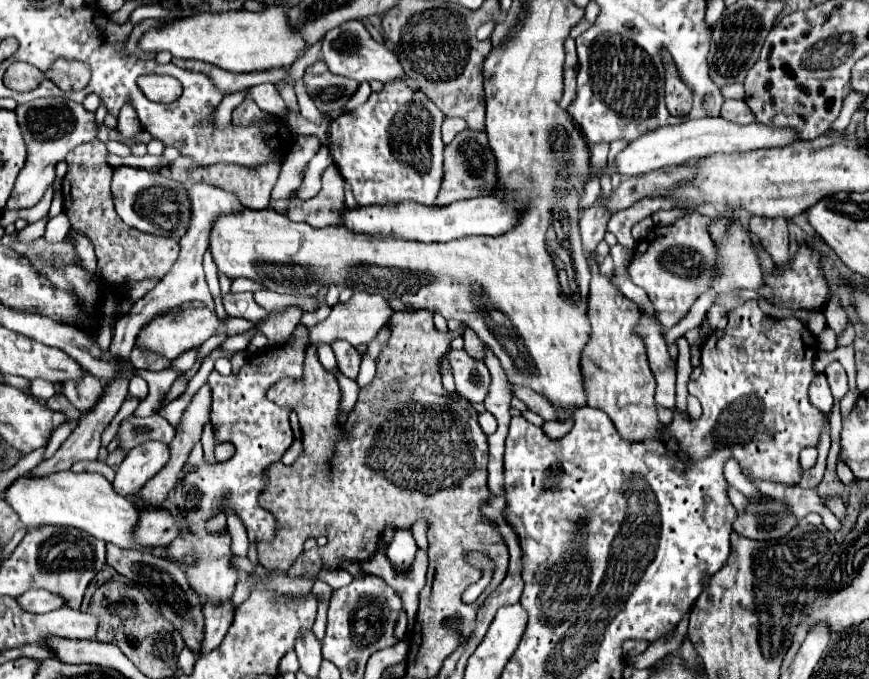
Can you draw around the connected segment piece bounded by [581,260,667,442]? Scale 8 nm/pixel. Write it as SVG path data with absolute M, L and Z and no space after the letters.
M591 260L591 274L593 274L593 278L591 278L591 290L589 290L589 312L587 312L587 316L589 316L593 332L591 332L589 344L583 350L583 360L581 360L583 376L585 376L587 402L591 408L599 408L611 418L611 422L615 424L615 428L623 440L643 442L643 440L655 438L655 440L667 442L667 432L657 418L657 406L655 406L655 398L653 398L655 396L655 378L653 378L649 364L647 364L645 346L643 346L643 340L633 334L633 328L641 316L639 308L637 308L637 304L633 304L631 300L621 296L609 278L599 274L595 260Z

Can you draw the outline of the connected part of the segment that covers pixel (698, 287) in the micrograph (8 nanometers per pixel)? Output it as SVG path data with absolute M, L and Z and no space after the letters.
M691 214L665 228L655 226L655 230L647 238L643 238L633 252L627 274L635 286L647 292L655 308L655 316L663 324L663 328L673 328L687 314L695 298L701 292L709 290L717 262L715 242L707 232L709 222L711 218L707 216Z

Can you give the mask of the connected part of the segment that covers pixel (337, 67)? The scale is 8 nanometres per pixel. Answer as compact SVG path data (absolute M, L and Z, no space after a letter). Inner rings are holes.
M351 20L351 22L341 24L339 28L329 30L325 34L321 52L323 52L325 64L331 68L331 72L341 74L345 78L353 78L357 82L379 80L379 82L387 84L387 82L395 82L395 80L405 78L405 70L403 70L397 54L385 42L373 40L361 20Z

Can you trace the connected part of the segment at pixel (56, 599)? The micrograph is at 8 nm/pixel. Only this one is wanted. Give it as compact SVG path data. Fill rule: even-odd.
M29 590L23 596L19 596L17 602L21 608L25 608L31 614L45 614L45 612L65 606L63 596L47 592L47 590Z

